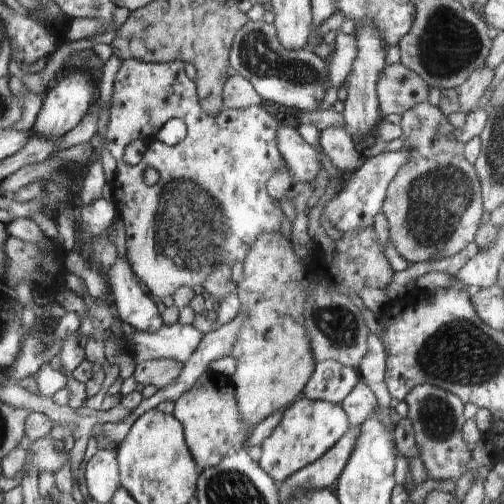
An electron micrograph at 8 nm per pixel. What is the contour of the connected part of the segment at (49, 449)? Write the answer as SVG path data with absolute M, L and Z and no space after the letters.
M51 437L36 439L27 451L27 459L25 460L23 470L46 470L55 473L58 468L68 464L69 455L67 450L57 452Z

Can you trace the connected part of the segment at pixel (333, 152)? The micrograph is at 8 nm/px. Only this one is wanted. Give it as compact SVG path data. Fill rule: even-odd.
M328 126L320 132L319 143L342 178L350 176L365 159L344 126Z

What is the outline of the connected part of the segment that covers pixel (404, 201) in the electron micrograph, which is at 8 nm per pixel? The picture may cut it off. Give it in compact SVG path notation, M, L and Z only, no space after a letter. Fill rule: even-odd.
M428 101L410 108L401 115L400 127L404 148L409 147L408 160L399 168L396 176L388 185L381 212L386 216L389 226L389 239L395 250L406 262L436 262L437 259L448 258L458 254L467 244L473 241L475 232L484 214L480 181L474 165L466 160L463 153L464 143L454 134L455 128L447 116ZM446 137L452 137L450 152L436 152Z

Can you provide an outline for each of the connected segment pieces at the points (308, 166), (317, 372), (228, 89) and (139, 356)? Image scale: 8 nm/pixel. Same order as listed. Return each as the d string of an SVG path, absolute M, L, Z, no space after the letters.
M281 125L276 131L276 146L290 171L293 183L315 181L320 168L318 152L298 133L296 127Z
M332 360L320 361L315 363L314 372L305 384L302 396L339 405L359 380L359 373L353 368Z
M234 74L226 79L223 86L223 106L226 109L245 109L261 105L262 98L254 90L250 81Z
M178 322L170 326L162 325L156 332L136 331L132 339L132 357L134 363L158 359L172 359L186 362L197 349L204 335L192 325Z

